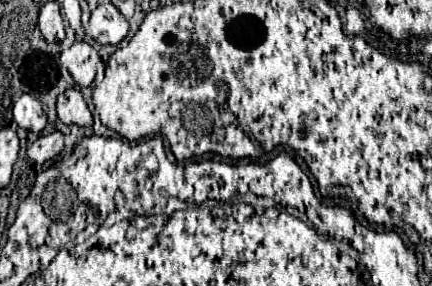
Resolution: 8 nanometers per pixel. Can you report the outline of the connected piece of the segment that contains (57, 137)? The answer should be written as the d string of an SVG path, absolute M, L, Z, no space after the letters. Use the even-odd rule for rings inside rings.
M54 131L50 135L44 135L40 139L36 139L30 147L28 147L28 159L30 157L44 157L44 161L34 161L34 163L46 163L50 159L54 159L60 151L64 149L64 135L60 131Z

